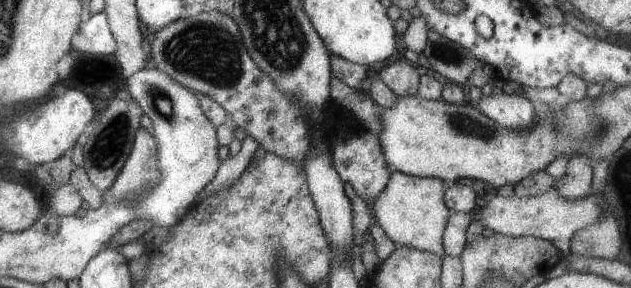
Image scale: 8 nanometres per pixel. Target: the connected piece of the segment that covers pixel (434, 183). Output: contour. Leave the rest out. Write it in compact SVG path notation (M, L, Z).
M398 170L391 172L384 190L373 200L372 212L378 226L396 247L412 247L444 256L441 240L450 211L443 201L446 185L432 177L415 177Z

